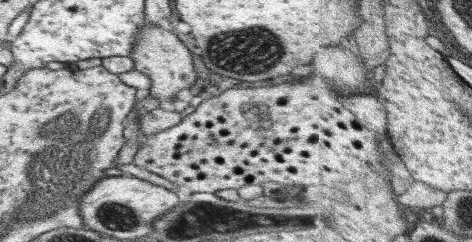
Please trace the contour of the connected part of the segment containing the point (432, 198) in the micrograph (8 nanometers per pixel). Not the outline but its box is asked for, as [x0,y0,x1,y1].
[398,181,448,213]

